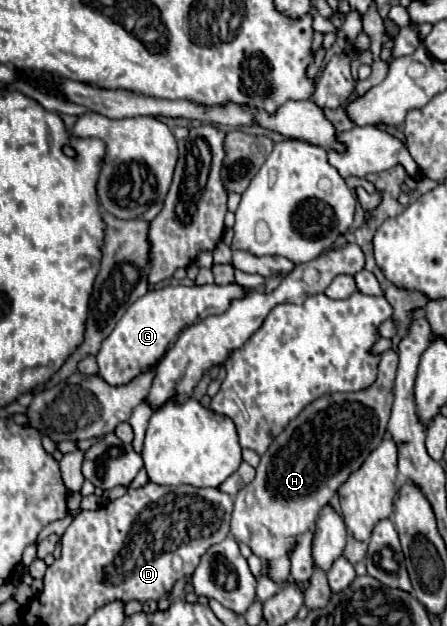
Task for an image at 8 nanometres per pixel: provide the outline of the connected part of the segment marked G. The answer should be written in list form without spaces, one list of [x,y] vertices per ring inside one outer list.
[[[228,284],[228,286],[166,286],[158,290],[148,290],[144,296],[140,296],[120,318],[112,334],[104,340],[104,346],[98,352],[98,366],[100,366],[100,376],[112,384],[120,386],[124,382],[130,382],[144,370],[154,368],[160,358],[176,344],[178,336],[202,322],[206,316],[212,314],[222,314],[234,298],[242,298],[246,290],[238,284]]]

